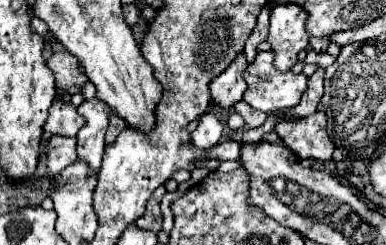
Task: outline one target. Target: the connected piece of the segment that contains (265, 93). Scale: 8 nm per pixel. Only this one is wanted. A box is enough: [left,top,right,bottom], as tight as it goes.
[242,51,308,113]

